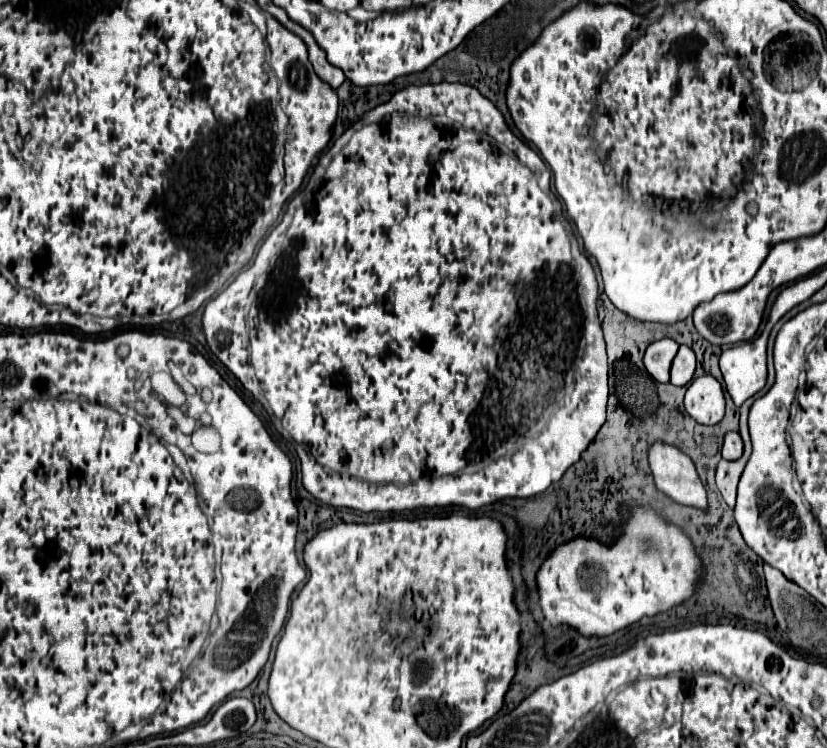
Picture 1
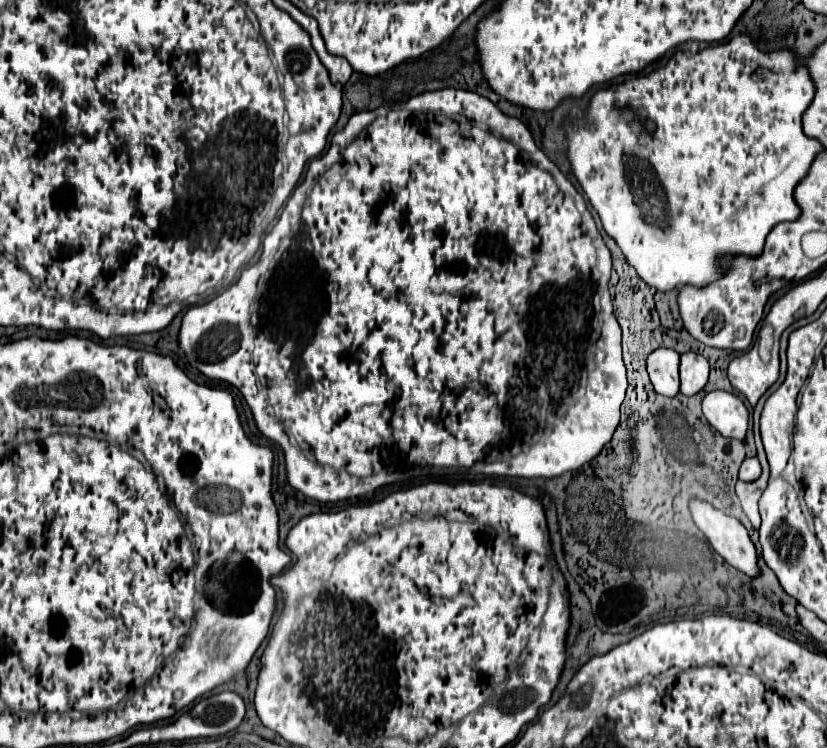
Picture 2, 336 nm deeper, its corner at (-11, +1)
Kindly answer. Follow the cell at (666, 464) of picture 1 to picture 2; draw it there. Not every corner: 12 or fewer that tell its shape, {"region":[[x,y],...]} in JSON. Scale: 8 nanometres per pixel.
{"region":[[692,500],[696,526],[730,566],[760,576],[756,546],[738,520]]}

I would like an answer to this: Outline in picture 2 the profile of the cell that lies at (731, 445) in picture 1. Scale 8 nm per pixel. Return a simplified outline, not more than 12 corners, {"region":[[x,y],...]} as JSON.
{"region":[[746,458],[740,468],[740,480],[754,482],[762,474],[758,458]]}

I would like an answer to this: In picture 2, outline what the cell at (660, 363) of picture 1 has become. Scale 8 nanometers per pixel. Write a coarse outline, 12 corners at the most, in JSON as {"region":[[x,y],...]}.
{"region":[[670,348],[648,356],[648,376],[658,394],[678,394],[680,356]]}

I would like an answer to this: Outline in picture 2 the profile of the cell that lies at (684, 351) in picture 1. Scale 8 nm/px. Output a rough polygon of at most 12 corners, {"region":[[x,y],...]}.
{"region":[[680,358],[680,392],[698,394],[708,382],[708,360]]}

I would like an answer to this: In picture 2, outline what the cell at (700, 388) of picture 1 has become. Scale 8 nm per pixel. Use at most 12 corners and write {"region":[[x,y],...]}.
{"region":[[710,392],[702,412],[724,438],[744,440],[748,410],[730,392]]}

